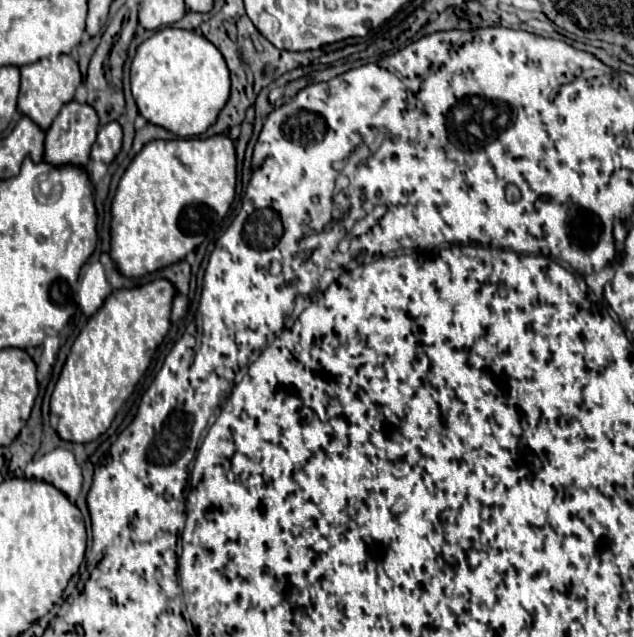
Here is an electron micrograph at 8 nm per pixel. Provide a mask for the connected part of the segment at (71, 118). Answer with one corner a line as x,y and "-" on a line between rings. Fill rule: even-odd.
76,100
68,102
62,112
54,118
50,130
46,130
44,140
44,160
52,166
80,166
84,168
90,162
90,148
96,140
98,130
98,116
92,106
80,104

